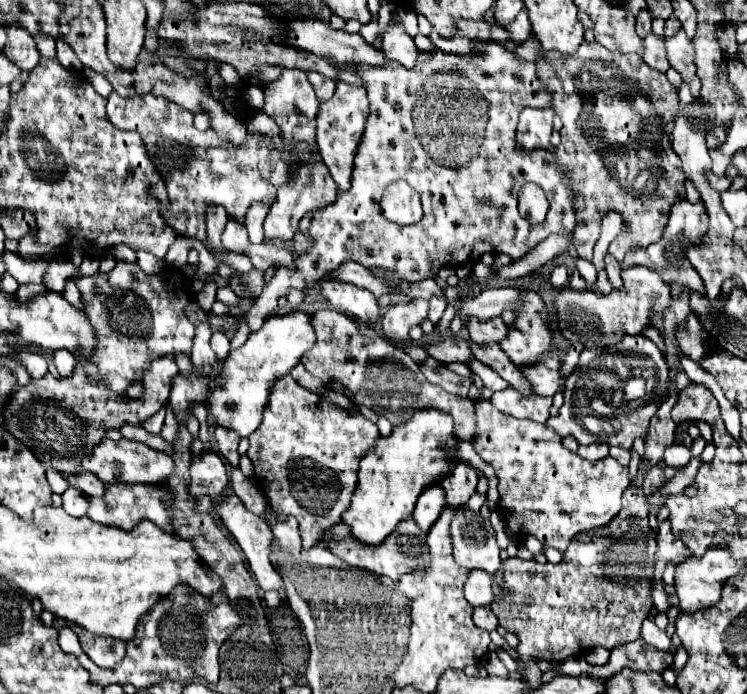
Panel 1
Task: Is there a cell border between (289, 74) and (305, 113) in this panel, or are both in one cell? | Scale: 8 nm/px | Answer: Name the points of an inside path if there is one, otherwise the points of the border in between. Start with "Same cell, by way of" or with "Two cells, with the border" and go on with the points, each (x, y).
Same cell, by way of (295, 90)

